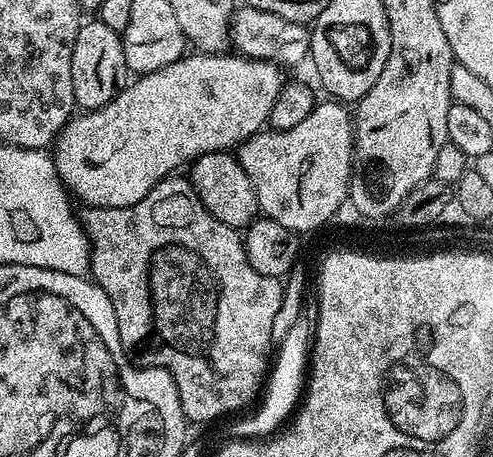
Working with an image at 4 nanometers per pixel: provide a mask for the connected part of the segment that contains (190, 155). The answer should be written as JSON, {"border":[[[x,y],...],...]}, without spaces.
{"border":[[[200,52],[186,53],[179,60],[175,60],[171,64],[167,64],[163,68],[151,71],[150,74],[142,74],[134,77],[134,82],[121,86],[117,94],[107,104],[103,104],[98,110],[86,110],[78,113],[69,119],[64,127],[58,132],[56,139],[51,147],[53,155],[53,163],[57,169],[57,176],[61,179],[62,186],[74,199],[77,198],[86,207],[102,206],[103,208],[127,208],[131,204],[139,204],[139,200],[143,200],[143,196],[147,196],[147,192],[151,192],[151,188],[155,188],[155,184],[159,184],[164,178],[170,177],[174,172],[182,166],[188,167],[194,160],[204,154],[211,152],[219,152],[220,150],[229,152],[234,148],[247,141],[253,134],[260,134],[263,127],[268,123],[271,106],[275,104],[275,98],[279,96],[283,85],[282,67],[275,62],[264,62],[258,58],[247,58],[238,56],[233,52],[223,54],[203,54]]]}

